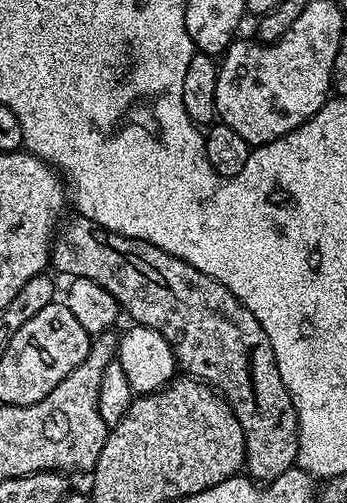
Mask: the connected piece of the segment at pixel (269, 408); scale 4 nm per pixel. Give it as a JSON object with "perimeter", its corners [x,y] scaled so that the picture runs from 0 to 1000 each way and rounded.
{"perimeter":[[[216,425],[207,431],[193,447],[184,443],[161,459],[147,481],[144,531],[184,541],[193,553],[256,553],[256,561],[303,569],[303,577],[314,577],[314,584],[326,584],[326,592],[343,602],[346,614],[363,626],[369,620],[398,650],[452,656],[452,664],[464,664],[464,672],[487,680],[507,726],[524,738],[530,732],[542,750],[605,763],[648,789],[695,839],[695,855],[706,863],[706,938],[726,954],[749,964],[772,962],[787,958],[787,950],[810,950],[821,934],[853,928],[862,893],[856,815],[821,759],[810,759],[787,688],[775,680],[775,664],[752,656],[752,640],[729,632],[723,618],[646,565],[602,553],[602,545],[579,545],[579,537],[545,529],[545,521],[415,477],[303,457],[280,449],[280,441],[242,429]]]}

